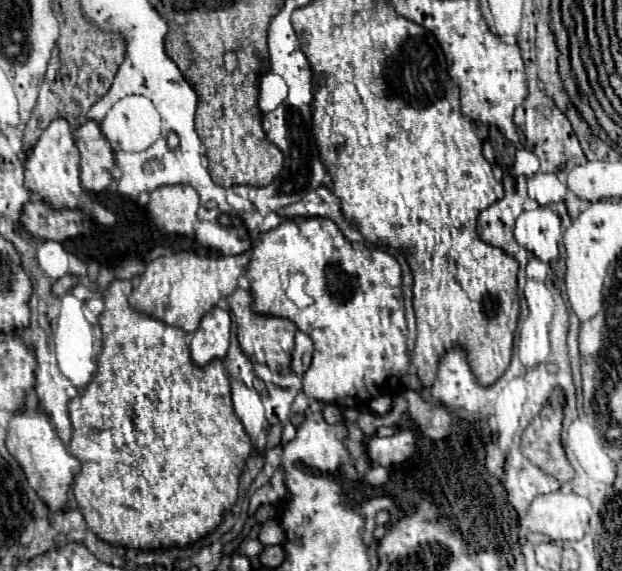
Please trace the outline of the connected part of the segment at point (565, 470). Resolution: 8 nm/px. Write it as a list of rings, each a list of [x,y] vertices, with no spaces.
[[[558,387],[550,393],[546,405],[542,407],[542,411],[530,421],[530,425],[524,429],[522,433],[522,453],[536,465],[540,467],[544,473],[556,477],[560,483],[568,483],[574,477],[574,469],[564,453],[564,447],[560,443],[560,435],[562,435],[562,421],[564,421],[564,407],[566,407],[566,395],[564,391]]]

